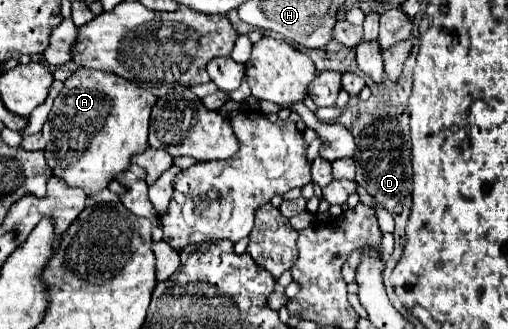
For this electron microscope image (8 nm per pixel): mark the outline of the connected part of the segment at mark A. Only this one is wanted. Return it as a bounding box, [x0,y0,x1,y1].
[42,68,154,198]

